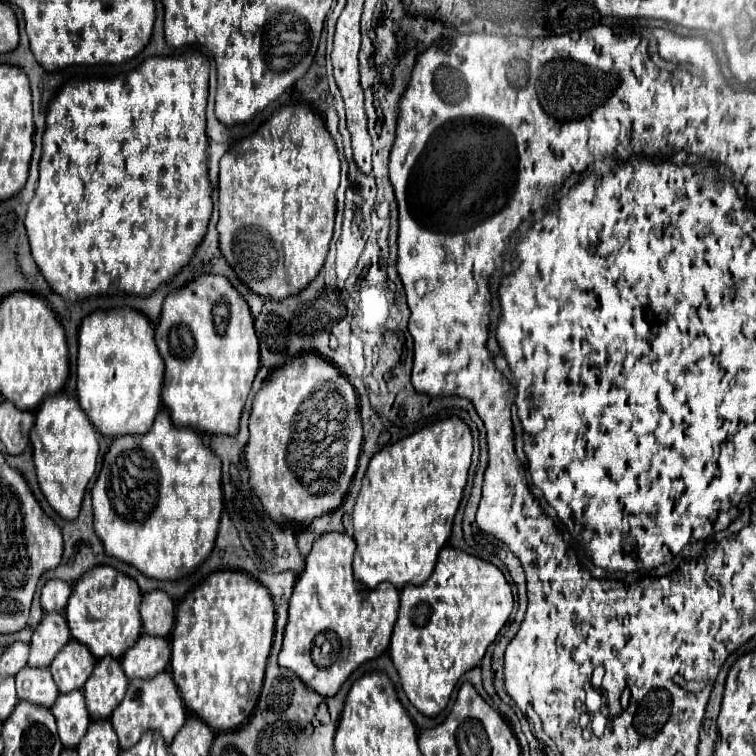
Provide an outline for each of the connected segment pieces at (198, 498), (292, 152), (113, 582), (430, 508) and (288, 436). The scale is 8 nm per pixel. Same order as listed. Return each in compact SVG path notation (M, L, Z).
M161 411L145 435L117 437L93 485L95 533L107 555L137 567L145 577L159 581L177 581L199 567L213 551L219 517L223 509L221 463L191 427L175 427L169 413Z
M301 103L285 105L251 137L231 147L219 173L219 245L241 283L253 293L283 301L303 291L321 271L335 225L335 191L339 187L339 155L325 121Z
M97 565L89 569L75 585L65 609L65 617L71 629L71 637L83 643L93 657L119 659L139 637L141 637L141 615L139 615L141 591L133 579L119 573L113 567Z
M453 417L453 419L437 421L393 445L383 447L379 453L373 455L352 512L355 541L357 541L353 575L359 583L373 589L379 583L389 581L397 589L403 589L409 583L421 585L425 583L425 579L429 579L437 555L451 535L453 519L467 483L471 451L473 449L471 449L469 427L461 419Z
M297 355L279 367L265 381L265 387L261 387L253 401L249 431L251 437L245 447L249 485L275 523L311 523L313 519L335 511L343 503L357 471L363 427L357 393L331 361L325 361L321 355Z

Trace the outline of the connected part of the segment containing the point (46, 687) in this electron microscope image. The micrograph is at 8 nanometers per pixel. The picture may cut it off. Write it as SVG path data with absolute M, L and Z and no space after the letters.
M23 667L15 675L17 683L17 699L19 701L29 701L33 705L41 707L51 707L59 695L55 681L51 679L51 671L45 669L33 669L33 667Z

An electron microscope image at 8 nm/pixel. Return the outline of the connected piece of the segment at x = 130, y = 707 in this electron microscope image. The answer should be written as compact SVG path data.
M167 671L157 673L153 679L131 681L125 699L117 705L117 711L113 711L113 715L111 715L111 723L119 737L121 749L133 747L145 731L157 731L157 733L161 731L165 745L169 747L173 737L177 735L177 731L183 727L185 719L187 719L187 711L185 711L183 699L177 691L177 685L173 683L173 677Z

